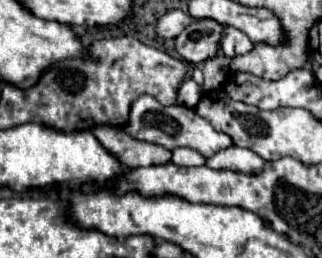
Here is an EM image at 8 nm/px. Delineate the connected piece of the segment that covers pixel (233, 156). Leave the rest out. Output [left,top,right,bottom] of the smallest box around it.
[207,146,265,174]

